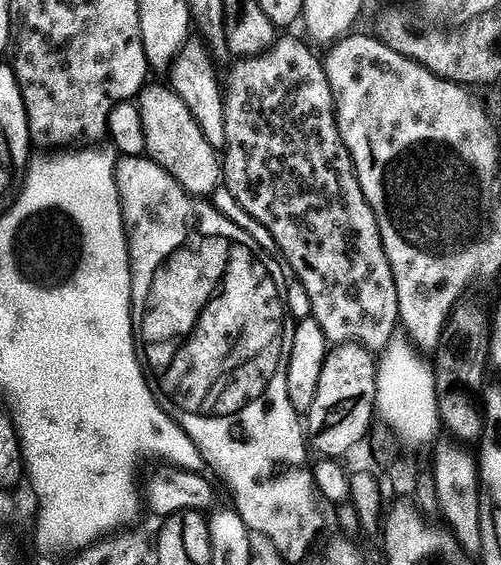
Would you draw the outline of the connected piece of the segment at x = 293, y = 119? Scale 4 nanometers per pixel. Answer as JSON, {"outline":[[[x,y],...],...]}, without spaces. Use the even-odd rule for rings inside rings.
{"outline":[[[281,37],[262,55],[256,55],[250,59],[237,59],[234,62],[234,67],[229,71],[229,80],[227,78],[224,80],[225,145],[223,148],[223,183],[224,186],[228,187],[231,197],[235,197],[235,201],[239,201],[239,205],[243,205],[243,209],[247,209],[247,213],[251,213],[251,217],[255,217],[255,221],[259,221],[265,226],[267,233],[271,233],[271,237],[275,237],[278,252],[283,256],[283,259],[285,254],[286,260],[284,259],[284,262],[288,264],[291,271],[291,266],[293,266],[292,274],[300,280],[300,283],[303,284],[310,295],[311,305],[313,306],[312,318],[317,320],[330,344],[349,343],[349,335],[361,335],[361,344],[366,339],[369,339],[369,345],[377,343],[373,351],[381,353],[394,339],[395,332],[401,322],[399,293],[395,289],[395,277],[391,273],[391,265],[381,240],[381,230],[377,224],[377,218],[363,193],[363,189],[359,185],[359,177],[355,165],[351,161],[351,153],[347,149],[347,145],[343,145],[343,137],[339,133],[337,106],[333,100],[331,81],[327,81],[322,56],[320,54],[316,55],[312,51],[314,48],[304,38],[301,39],[285,39],[285,37]],[[341,311],[345,311],[345,331],[341,331]],[[349,319],[357,319],[357,331],[349,331],[349,327],[353,327],[353,323],[349,323]]]}

